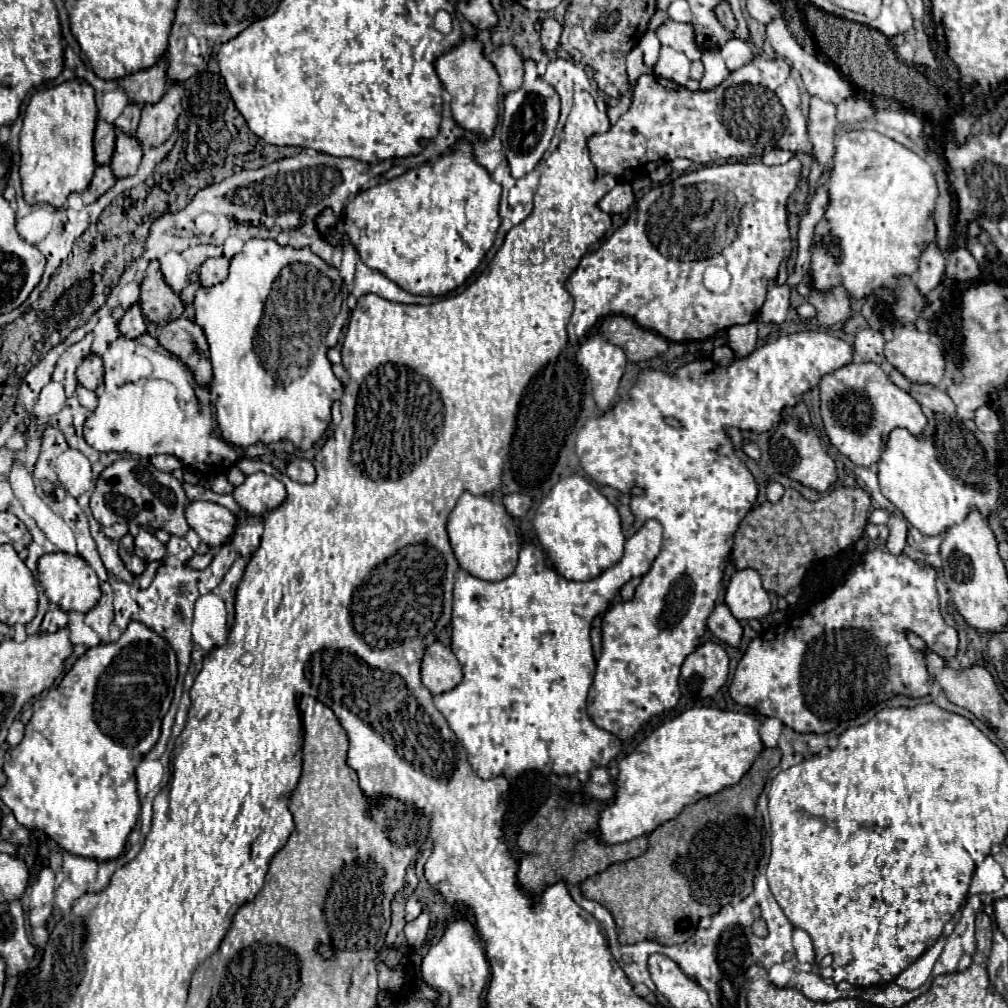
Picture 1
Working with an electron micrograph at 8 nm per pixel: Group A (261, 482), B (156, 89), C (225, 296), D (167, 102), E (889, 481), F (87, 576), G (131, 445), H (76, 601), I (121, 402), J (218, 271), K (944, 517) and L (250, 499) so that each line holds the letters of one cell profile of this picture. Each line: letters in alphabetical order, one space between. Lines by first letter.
A L
B
C
D
E K
F H
G I
J

